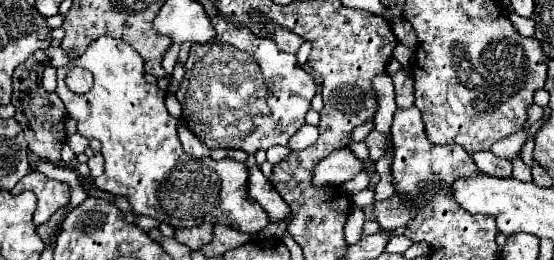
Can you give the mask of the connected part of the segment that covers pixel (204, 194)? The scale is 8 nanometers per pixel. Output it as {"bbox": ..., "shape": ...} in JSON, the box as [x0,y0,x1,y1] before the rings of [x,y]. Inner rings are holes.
{"bbox":[57,37,267,233],"shape":[[[99,37],[93,41],[87,51],[79,57],[67,63],[65,67],[57,69],[59,83],[57,83],[57,95],[67,107],[67,113],[77,121],[77,133],[87,137],[87,139],[99,139],[101,141],[101,155],[105,159],[105,171],[101,177],[95,179],[95,185],[113,197],[121,195],[129,199],[129,207],[133,215],[147,215],[157,219],[159,223],[167,223],[175,229],[185,229],[185,227],[195,227],[201,223],[211,223],[211,225],[229,225],[237,231],[245,233],[259,233],[267,223],[267,215],[261,209],[257,201],[253,201],[247,193],[247,179],[249,179],[249,167],[241,161],[235,159],[221,159],[213,161],[211,157],[195,159],[189,153],[183,151],[181,141],[177,137],[177,125],[179,119],[171,117],[165,107],[165,91],[159,89],[159,85],[151,85],[145,81],[145,69],[143,69],[143,59],[137,55],[127,43],[115,37]],[[75,65],[85,67],[93,73],[95,85],[89,93],[77,95],[67,89],[65,85],[65,75],[69,69]]]}

